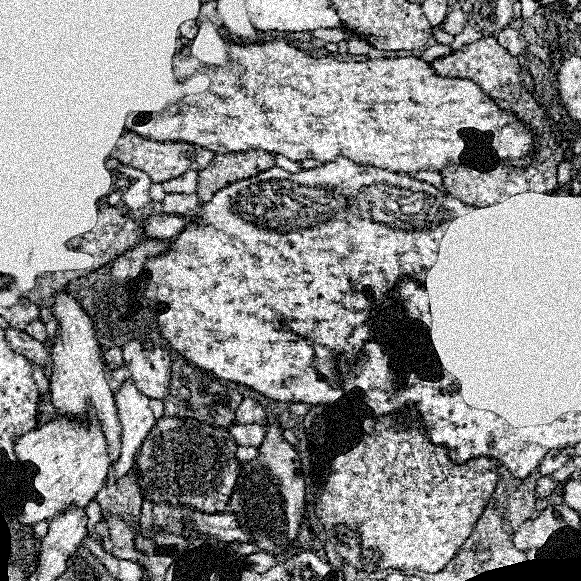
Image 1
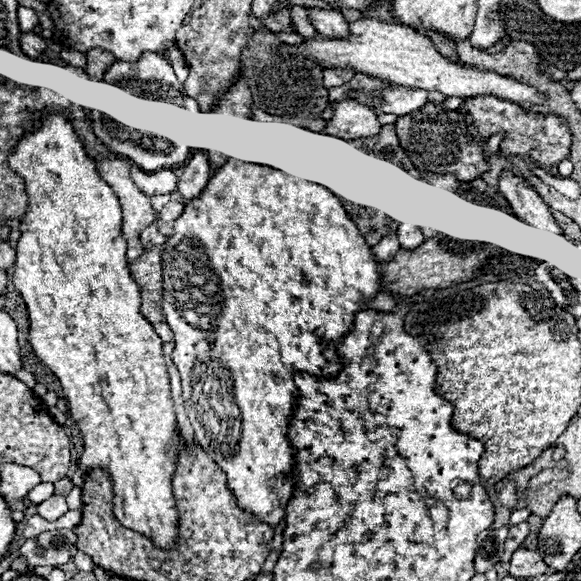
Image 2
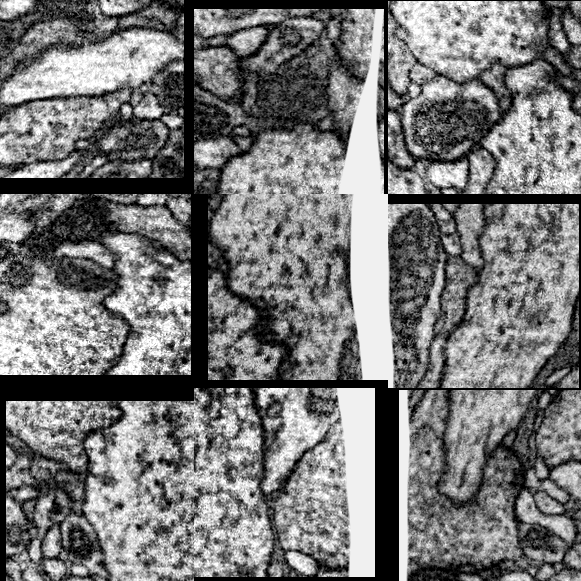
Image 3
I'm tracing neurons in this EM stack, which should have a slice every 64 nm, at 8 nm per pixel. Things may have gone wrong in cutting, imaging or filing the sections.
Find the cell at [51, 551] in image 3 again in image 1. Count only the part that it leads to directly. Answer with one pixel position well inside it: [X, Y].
[580, 497]

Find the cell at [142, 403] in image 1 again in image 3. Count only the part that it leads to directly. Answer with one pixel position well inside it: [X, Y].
[148, 110]

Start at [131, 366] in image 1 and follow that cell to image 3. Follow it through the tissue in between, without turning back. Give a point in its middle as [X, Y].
[210, 154]

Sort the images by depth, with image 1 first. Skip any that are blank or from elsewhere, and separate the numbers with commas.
1, 2, 3

